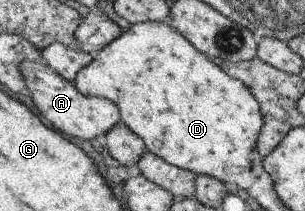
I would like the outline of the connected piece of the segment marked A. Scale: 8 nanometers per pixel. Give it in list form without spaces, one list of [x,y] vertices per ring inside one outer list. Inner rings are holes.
[[[43,60],[22,61],[19,69],[25,78],[27,93],[31,95],[42,118],[48,120],[58,132],[80,140],[92,140],[121,122],[121,110],[115,102],[104,97],[84,96],[73,82],[66,80]]]

